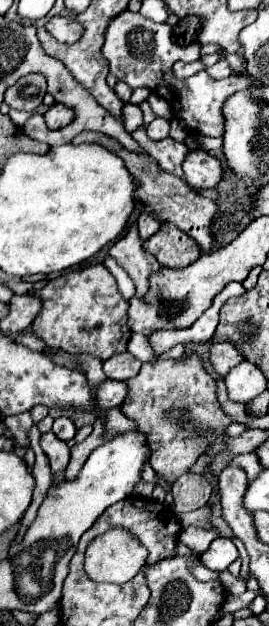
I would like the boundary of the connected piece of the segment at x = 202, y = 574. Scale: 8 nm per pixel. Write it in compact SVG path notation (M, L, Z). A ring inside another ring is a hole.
M198 560L192 562L192 572L194 572L194 576L196 576L198 580L218 580L218 578L220 578L220 572L208 570L208 568L202 566Z

